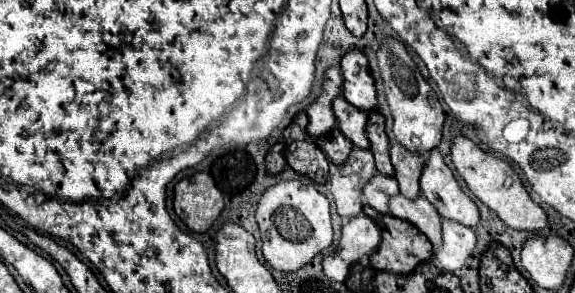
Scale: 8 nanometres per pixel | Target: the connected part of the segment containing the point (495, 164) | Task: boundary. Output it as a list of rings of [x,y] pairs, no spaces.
[[[457,135],[451,143],[451,161],[453,161],[457,173],[465,179],[469,191],[477,199],[481,199],[489,209],[493,209],[509,227],[527,229],[527,231],[541,231],[547,227],[545,211],[529,197],[521,177],[505,159],[485,153],[471,139]]]

